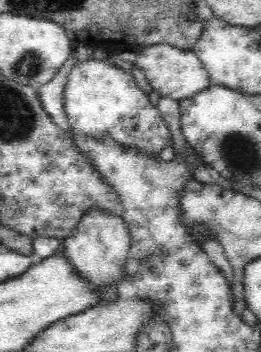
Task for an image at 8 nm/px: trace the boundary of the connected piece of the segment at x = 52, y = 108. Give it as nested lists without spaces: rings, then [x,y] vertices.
[[[70,56],[55,74],[54,78],[38,89],[42,108],[49,114],[49,117],[56,123],[56,126],[59,126],[59,129],[63,130],[67,136],[71,136],[74,130],[71,130],[70,123],[66,118],[63,96],[68,73],[76,64],[77,58]]]

